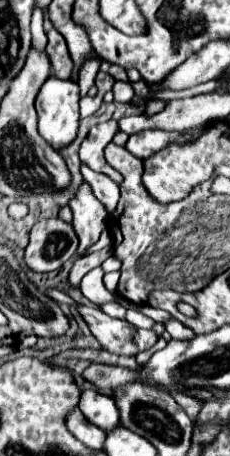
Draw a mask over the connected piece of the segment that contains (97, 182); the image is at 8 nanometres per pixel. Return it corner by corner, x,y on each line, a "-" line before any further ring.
81,162
81,173
89,183
91,190
97,199
102,202
107,212
112,212
119,201
120,190
118,185
108,176
92,171
85,163

